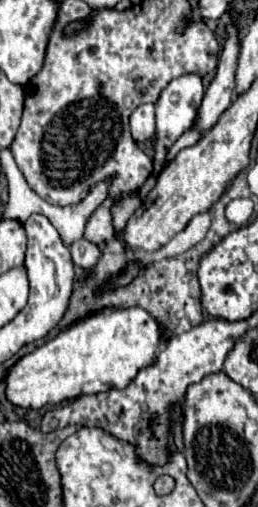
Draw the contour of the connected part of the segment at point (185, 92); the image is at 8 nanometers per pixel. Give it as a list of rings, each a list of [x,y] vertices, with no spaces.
[[[185,74],[185,76],[171,80],[169,86],[161,92],[159,100],[155,102],[155,112],[157,112],[157,132],[155,132],[155,142],[153,142],[153,172],[155,174],[163,170],[163,164],[167,162],[167,152],[173,146],[173,142],[185,130],[193,126],[201,98],[203,98],[203,80],[201,76],[195,76],[195,74]]]

